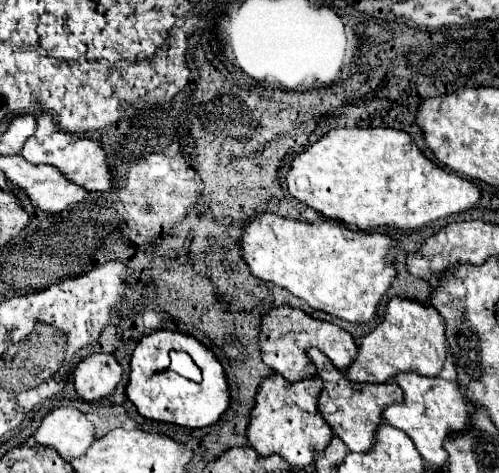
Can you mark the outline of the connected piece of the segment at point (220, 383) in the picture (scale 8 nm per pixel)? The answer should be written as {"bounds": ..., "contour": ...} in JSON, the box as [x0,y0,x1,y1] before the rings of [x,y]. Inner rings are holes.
{"bounds":[124,330,230,428],"contour":[[[160,330],[160,332],[148,334],[138,342],[138,346],[132,354],[132,360],[130,360],[130,378],[128,378],[124,392],[126,392],[126,398],[136,406],[136,410],[144,418],[156,420],[156,422],[168,422],[168,424],[176,424],[176,426],[184,426],[184,428],[206,428],[206,426],[214,424],[230,404],[224,368],[220,366],[220,362],[212,354],[212,350],[208,350],[202,342],[198,342],[196,338],[192,338],[188,334],[170,332],[170,330]],[[170,350],[182,350],[192,356],[192,360],[202,370],[200,384],[190,384],[184,378],[174,384],[164,384],[164,378],[158,378],[160,372],[166,372],[166,368],[154,366],[154,360],[156,360],[156,364],[160,360],[168,360]]]}

